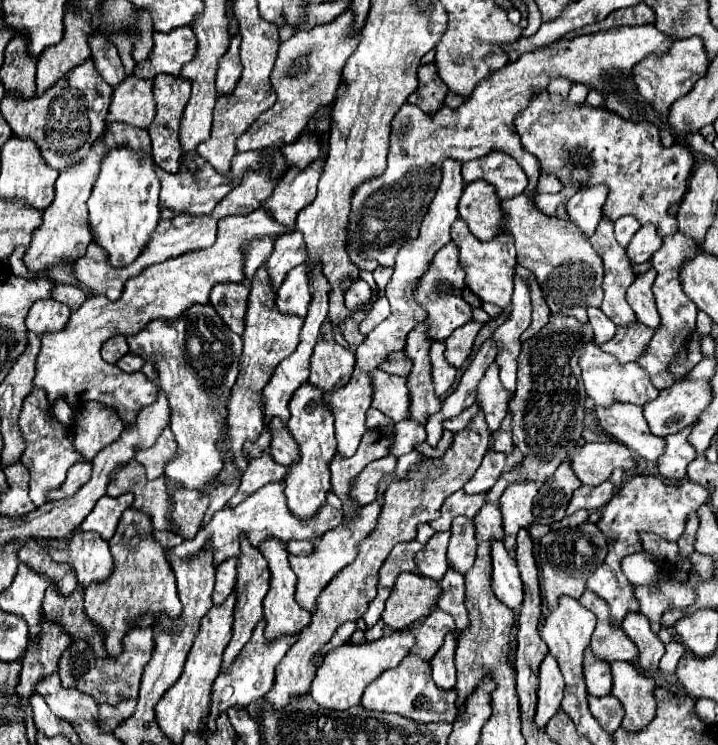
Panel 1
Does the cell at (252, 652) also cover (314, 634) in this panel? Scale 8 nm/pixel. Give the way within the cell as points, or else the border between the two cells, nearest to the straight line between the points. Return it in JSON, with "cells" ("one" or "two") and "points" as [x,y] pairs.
{"cells":"two","points":[[264,699],[266,694],[274,687],[276,666],[282,661],[288,650],[298,642],[300,632]]}

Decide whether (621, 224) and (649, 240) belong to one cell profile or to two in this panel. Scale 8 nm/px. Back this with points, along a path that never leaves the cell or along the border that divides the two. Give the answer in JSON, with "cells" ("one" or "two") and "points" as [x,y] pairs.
{"cells":"two","points":[[625,247],[628,246],[630,240],[634,237],[634,234],[636,234],[636,232],[641,228],[641,226]]}

